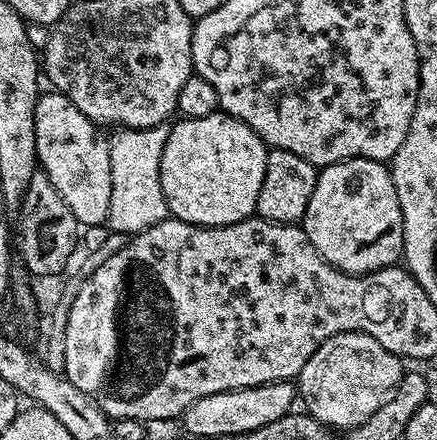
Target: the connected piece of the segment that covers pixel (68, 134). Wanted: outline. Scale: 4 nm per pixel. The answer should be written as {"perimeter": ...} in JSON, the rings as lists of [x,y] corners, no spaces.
{"perimeter":[[[55,91],[41,92],[36,103],[36,159],[84,227],[105,224],[110,211],[110,151],[99,132],[96,122],[82,115],[70,99]]]}

